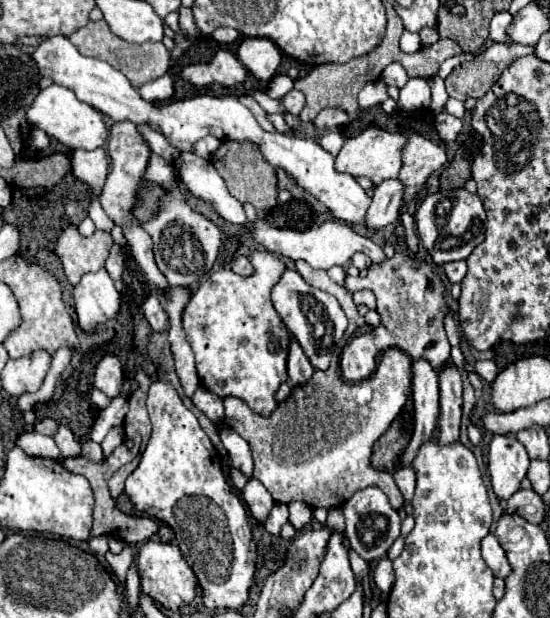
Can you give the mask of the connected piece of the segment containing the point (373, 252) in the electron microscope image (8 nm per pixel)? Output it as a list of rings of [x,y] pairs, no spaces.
[[[244,205],[244,209],[248,221],[252,223],[252,227],[248,227],[248,233],[252,235],[252,239],[256,243],[260,243],[262,247],[266,247],[272,253],[280,253],[280,255],[290,257],[294,261],[304,259],[314,269],[330,269],[332,265],[342,267],[359,251],[366,253],[372,260],[372,263],[384,263],[386,261],[386,255],[384,255],[380,245],[372,243],[368,237],[362,237],[362,235],[354,233],[342,221],[326,221],[320,227],[312,227],[308,231],[294,231],[294,229],[280,229],[268,225],[265,220],[260,219],[253,205]]]

